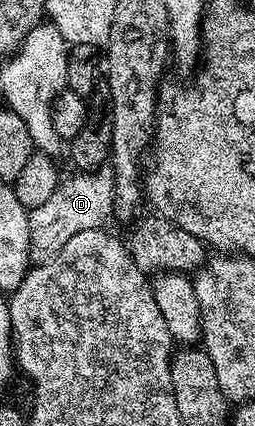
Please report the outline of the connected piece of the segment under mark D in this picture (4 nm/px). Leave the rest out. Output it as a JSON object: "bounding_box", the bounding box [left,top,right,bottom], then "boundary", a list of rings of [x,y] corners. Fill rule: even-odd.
{"bounding_box":[28,166,114,258],"boundary":[[[103,166],[90,173],[79,173],[72,180],[59,183],[56,192],[47,203],[28,212],[31,253],[42,258],[51,258],[78,232],[103,227],[114,209],[113,169]]]}

